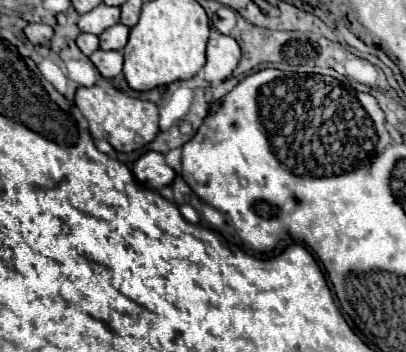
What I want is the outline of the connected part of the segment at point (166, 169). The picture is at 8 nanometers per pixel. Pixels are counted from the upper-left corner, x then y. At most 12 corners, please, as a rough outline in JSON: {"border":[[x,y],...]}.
{"border":[[162,153],[134,163],[134,177],[150,189],[172,185],[176,171]]}

